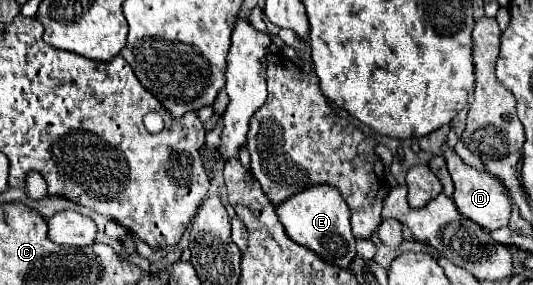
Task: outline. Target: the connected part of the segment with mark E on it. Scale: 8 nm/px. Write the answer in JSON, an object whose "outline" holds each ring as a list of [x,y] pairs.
{"outline":[[[318,185],[304,189],[296,193],[294,197],[286,199],[276,207],[276,213],[280,217],[280,223],[284,225],[284,231],[292,241],[298,245],[304,245],[312,249],[316,255],[320,255],[324,261],[338,265],[338,267],[348,267],[350,261],[356,257],[356,245],[354,245],[354,235],[350,227],[350,213],[348,205],[338,193],[336,187],[330,185]]]}

